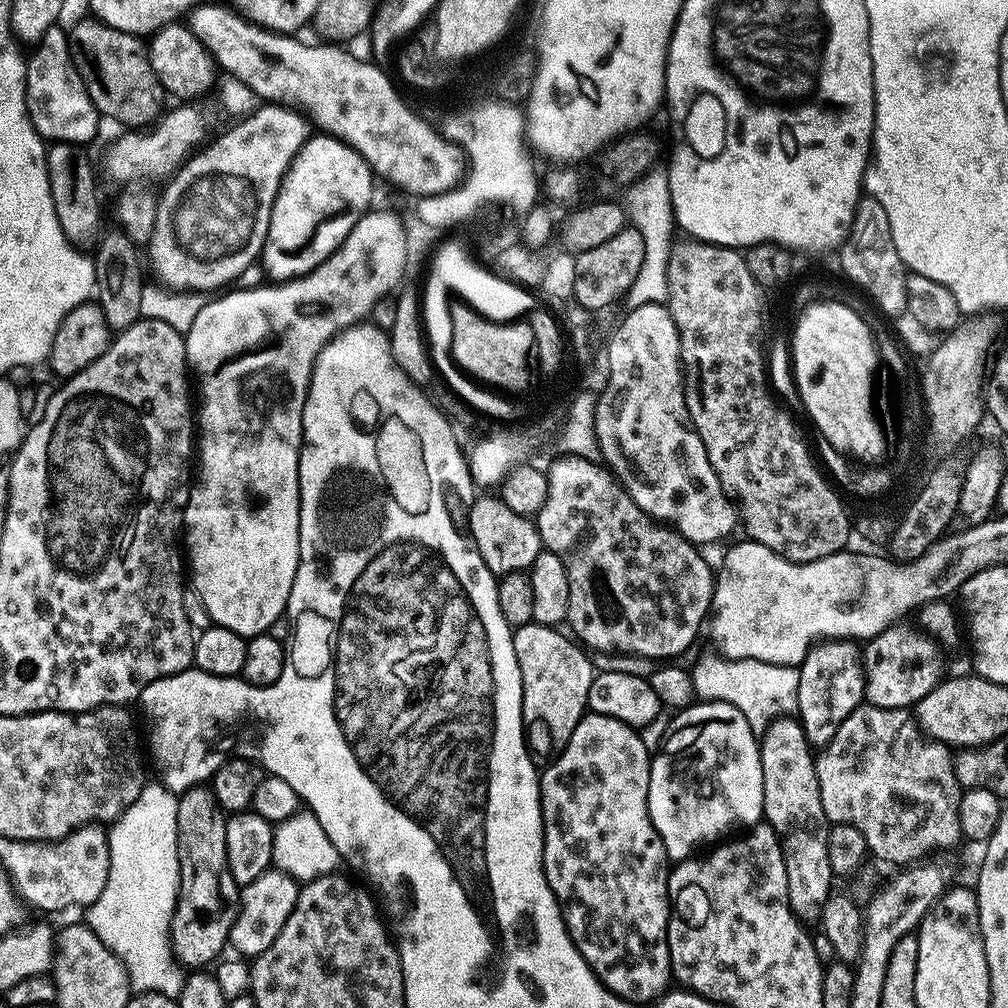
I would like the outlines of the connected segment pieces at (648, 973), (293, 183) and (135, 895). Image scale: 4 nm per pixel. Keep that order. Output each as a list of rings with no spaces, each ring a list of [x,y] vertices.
[[[589,711],[574,726],[570,742],[549,764],[552,765],[545,772],[543,769],[539,773],[544,873],[560,904],[564,925],[574,946],[605,988],[634,1006],[655,1001],[669,991],[674,977],[668,949],[670,861],[650,818],[650,754],[635,727]]]
[[[316,134],[305,140],[300,153],[292,158],[280,187],[276,189],[276,201],[270,214],[270,226],[262,253],[262,265],[273,276],[271,279],[283,282],[295,280],[297,276],[307,276],[332,255],[365,212],[373,207],[372,180],[372,167],[345,141],[327,134]]]
[[[148,782],[145,783],[142,794],[138,794],[138,798],[134,798],[132,805],[121,816],[116,817],[108,832],[108,877],[106,878],[106,886],[102,886],[102,894],[98,894],[96,901],[87,905],[86,908],[86,913],[88,912],[88,917],[86,917],[88,928],[94,930],[94,934],[98,934],[98,938],[102,938],[102,942],[106,947],[122,962],[122,966],[128,975],[129,985],[137,993],[157,992],[163,996],[171,996],[173,998],[179,997],[186,975],[185,969],[180,961],[176,959],[176,953],[172,950],[172,915],[176,909],[176,897],[180,895],[180,867],[178,866],[178,846],[176,845],[177,799],[177,793],[171,792],[163,784]]]

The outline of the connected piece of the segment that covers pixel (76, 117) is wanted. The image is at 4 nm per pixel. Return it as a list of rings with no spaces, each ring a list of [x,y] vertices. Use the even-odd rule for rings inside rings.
[[[53,26],[46,30],[31,52],[32,57],[29,55],[26,60],[28,73],[24,79],[24,93],[28,117],[32,119],[36,132],[48,142],[87,145],[87,140],[96,136],[98,113],[72,61],[68,32],[60,29],[60,26]]]

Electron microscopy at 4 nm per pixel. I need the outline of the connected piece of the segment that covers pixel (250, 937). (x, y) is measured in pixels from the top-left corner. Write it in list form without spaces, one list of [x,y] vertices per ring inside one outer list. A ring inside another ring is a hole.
[[[279,870],[263,872],[258,878],[254,878],[254,882],[243,885],[240,909],[232,923],[231,947],[236,947],[241,952],[237,953],[244,958],[261,956],[274,942],[274,938],[278,938],[282,926],[286,926],[286,918],[290,918],[299,893],[300,888],[294,877]]]

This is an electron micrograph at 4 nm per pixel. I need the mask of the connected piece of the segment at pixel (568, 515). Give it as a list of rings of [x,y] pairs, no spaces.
[[[561,455],[554,460],[556,461],[549,468],[546,468],[548,478],[546,502],[536,513],[534,523],[536,529],[540,531],[541,545],[547,551],[558,554],[558,558],[562,558],[562,566],[566,566],[566,574],[570,578],[570,610],[568,611],[566,624],[567,627],[572,627],[570,629],[571,635],[588,650],[593,650],[592,648],[618,648],[626,652],[637,652],[640,656],[649,656],[652,660],[660,660],[656,662],[668,662],[673,659],[671,656],[682,655],[695,642],[700,627],[703,624],[705,627],[706,621],[709,619],[714,591],[714,568],[711,568],[700,557],[701,549],[697,545],[691,544],[675,528],[665,526],[643,512],[634,502],[634,498],[624,489],[623,484],[603,463],[569,455]]]

